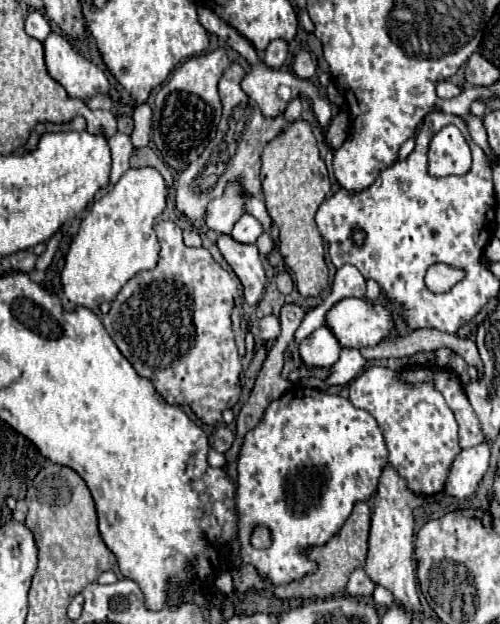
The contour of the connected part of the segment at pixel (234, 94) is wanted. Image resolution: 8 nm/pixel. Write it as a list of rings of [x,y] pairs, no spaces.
[[[231,64],[225,74],[219,80],[219,96],[223,102],[223,116],[221,124],[217,128],[215,140],[205,148],[205,152],[199,156],[197,162],[193,162],[177,180],[175,188],[175,206],[179,212],[183,212],[187,218],[203,218],[207,204],[215,198],[221,198],[229,182],[239,182],[243,192],[249,192],[251,196],[259,196],[261,192],[261,180],[259,180],[259,168],[261,168],[261,152],[263,148],[275,140],[287,126],[283,116],[279,118],[265,118],[257,104],[247,98],[247,94],[241,90],[241,80],[245,76],[245,70],[239,64]]]

